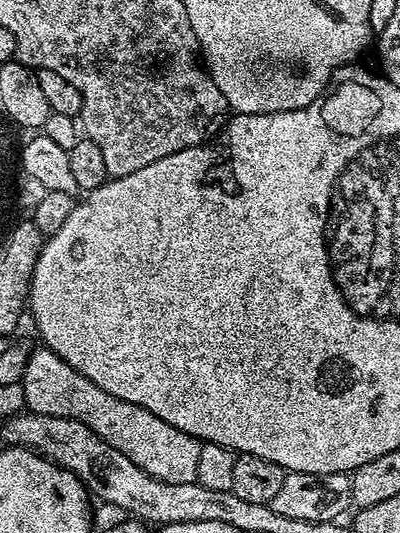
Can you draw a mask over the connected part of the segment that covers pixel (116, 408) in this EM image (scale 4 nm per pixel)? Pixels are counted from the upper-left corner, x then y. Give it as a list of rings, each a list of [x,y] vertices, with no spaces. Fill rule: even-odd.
[[[38,345],[35,351],[31,350],[26,356],[26,368],[22,374],[22,387],[24,393],[25,410],[31,415],[51,415],[52,417],[66,417],[67,419],[79,419],[84,425],[88,425],[108,445],[120,449],[124,457],[128,457],[144,473],[156,477],[160,481],[169,483],[192,483],[197,477],[199,468],[200,449],[202,443],[196,437],[176,429],[176,425],[168,425],[168,421],[160,421],[156,413],[144,409],[140,405],[132,405],[132,401],[120,401],[120,397],[112,397],[112,393],[104,393],[100,385],[88,381],[72,365],[68,365],[45,345]]]

